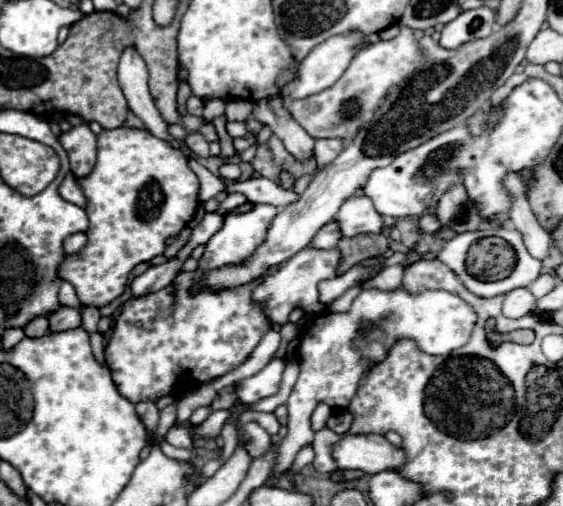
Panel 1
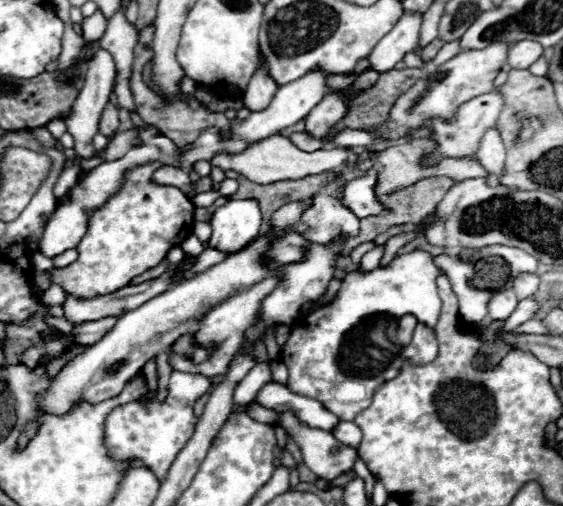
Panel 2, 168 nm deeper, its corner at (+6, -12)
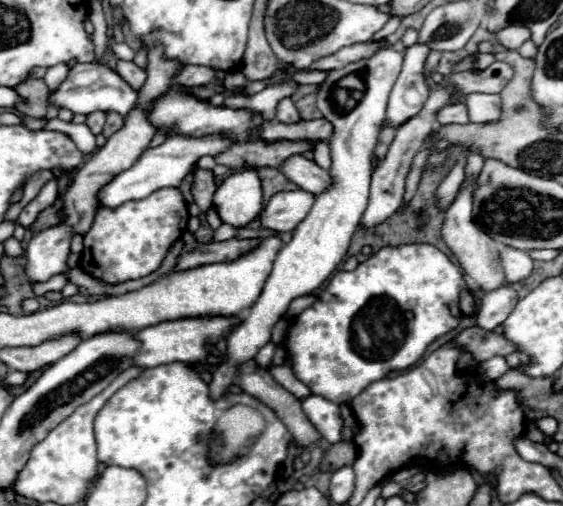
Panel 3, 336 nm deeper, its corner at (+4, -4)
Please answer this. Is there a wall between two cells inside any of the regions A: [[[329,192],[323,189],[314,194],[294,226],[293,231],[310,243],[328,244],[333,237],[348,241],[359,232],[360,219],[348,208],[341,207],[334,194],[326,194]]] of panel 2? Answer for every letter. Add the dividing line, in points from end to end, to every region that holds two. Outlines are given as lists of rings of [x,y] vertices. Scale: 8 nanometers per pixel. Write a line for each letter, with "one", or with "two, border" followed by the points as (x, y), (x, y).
A: one

